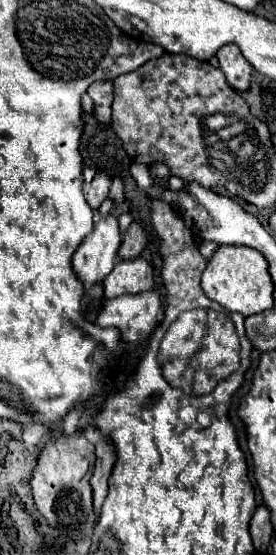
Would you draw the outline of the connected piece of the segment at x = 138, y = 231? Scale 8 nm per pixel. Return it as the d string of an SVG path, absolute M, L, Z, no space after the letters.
M132 223L128 227L128 231L122 235L122 245L120 245L118 255L122 259L134 259L144 251L144 247L146 247L146 233L144 233L142 225Z

